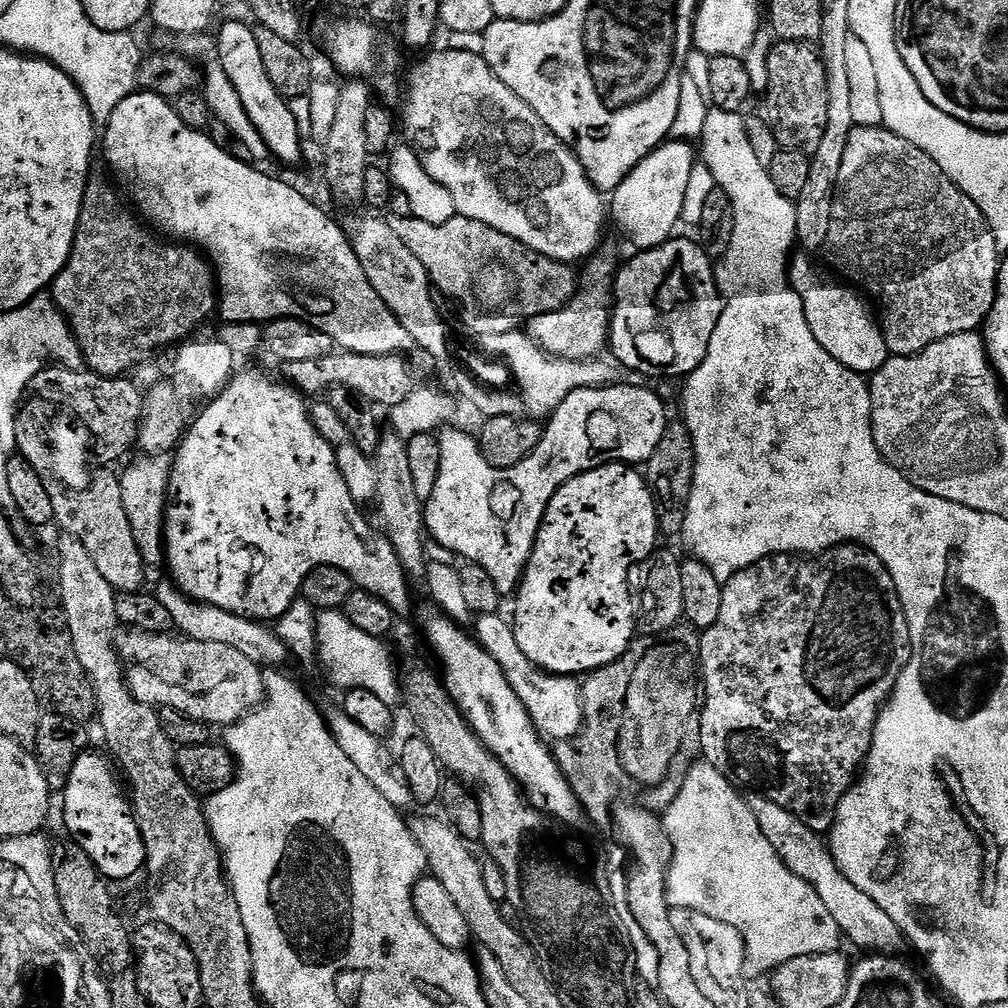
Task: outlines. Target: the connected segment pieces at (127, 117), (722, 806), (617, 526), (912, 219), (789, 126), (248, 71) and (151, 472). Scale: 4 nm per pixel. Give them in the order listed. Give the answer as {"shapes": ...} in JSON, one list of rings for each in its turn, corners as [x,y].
{"shapes":[[[[143,90],[133,92],[122,102],[118,102],[114,114],[110,114],[108,123],[103,125],[102,148],[104,144],[104,156],[108,159],[109,166],[116,168],[117,174],[128,183],[128,188],[132,191],[133,201],[131,200],[131,203],[133,205],[136,203],[140,207],[140,210],[138,209],[139,215],[144,218],[148,216],[147,223],[149,225],[157,224],[168,235],[164,235],[165,237],[181,236],[179,238],[181,241],[195,246],[201,253],[206,254],[214,269],[214,279],[218,285],[218,316],[221,316],[221,321],[224,324],[250,322],[264,326],[273,320],[285,318],[306,320],[311,328],[317,328],[326,333],[337,349],[346,352],[363,356],[391,356],[393,354],[408,354],[408,351],[413,351],[414,345],[410,334],[406,334],[406,330],[400,325],[398,318],[388,309],[386,302],[382,302],[382,298],[378,298],[378,290],[374,290],[374,286],[370,286],[370,282],[358,262],[356,251],[352,249],[349,233],[344,233],[335,224],[336,220],[333,217],[322,214],[317,207],[306,202],[305,198],[290,188],[284,178],[275,180],[274,177],[267,176],[266,173],[259,172],[256,168],[251,168],[251,166],[256,167],[251,163],[248,165],[243,164],[240,160],[235,160],[226,149],[219,148],[210,137],[203,136],[202,133],[195,132],[192,128],[187,128],[183,118],[171,106],[173,105],[167,99],[160,97],[158,93]]],[[[698,760],[689,768],[676,798],[662,816],[662,827],[670,849],[665,892],[669,907],[706,914],[742,936],[745,950],[740,972],[745,979],[751,980],[769,975],[788,960],[837,951],[842,937],[816,891],[785,867],[761,830],[752,824],[747,803],[739,794],[732,782],[708,761]]],[[[615,462],[582,472],[553,494],[544,511],[539,539],[532,548],[514,596],[516,620],[512,629],[522,654],[553,676],[576,678],[606,667],[619,661],[628,643],[634,639],[627,576],[635,564],[651,556],[658,546],[658,501],[652,495],[647,479],[636,472],[639,471],[635,467]]],[[[883,126],[879,128],[855,127],[850,134],[850,142],[846,142],[846,155],[842,158],[842,166],[838,170],[836,193],[832,199],[827,252],[829,262],[837,268],[835,271],[845,281],[851,282],[857,289],[867,293],[874,304],[874,299],[876,299],[875,307],[878,309],[880,329],[892,356],[913,356],[914,353],[926,350],[926,346],[930,346],[942,338],[950,338],[954,334],[963,332],[977,331],[987,321],[996,301],[996,286],[1000,279],[1002,254],[996,249],[994,234],[988,230],[988,219],[982,214],[982,210],[978,210],[974,201],[944,173],[942,166],[938,166],[938,162],[934,162],[934,158],[930,158],[930,154],[918,150],[918,146],[906,142],[906,138],[889,132]]],[[[798,41],[776,42],[769,54],[769,86],[766,91],[768,113],[766,119],[772,127],[780,148],[793,148],[811,154],[818,150],[822,134],[826,134],[828,109],[828,71],[815,43]]],[[[232,20],[226,23],[216,34],[218,54],[224,72],[236,88],[242,106],[258,130],[258,134],[265,140],[269,153],[277,156],[286,166],[296,166],[300,160],[300,124],[292,113],[287,99],[280,95],[273,77],[264,64],[260,40],[253,30],[246,24]]],[[[145,453],[134,459],[122,470],[120,477],[122,503],[130,520],[137,549],[145,565],[163,565],[166,560],[164,547],[164,513],[168,502],[169,478],[172,476],[173,457],[169,453]]]]}

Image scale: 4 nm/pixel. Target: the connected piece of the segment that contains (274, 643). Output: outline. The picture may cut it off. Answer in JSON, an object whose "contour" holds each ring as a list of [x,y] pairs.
{"contour":[[[179,590],[160,592],[159,598],[172,619],[172,628],[179,635],[187,636],[190,640],[198,642],[218,642],[222,646],[230,646],[238,650],[238,654],[246,654],[250,662],[261,666],[280,666],[284,659],[289,659],[290,653],[284,647],[280,637],[263,623],[250,620],[246,616],[235,616],[218,606],[204,604],[200,600],[191,600]]]}

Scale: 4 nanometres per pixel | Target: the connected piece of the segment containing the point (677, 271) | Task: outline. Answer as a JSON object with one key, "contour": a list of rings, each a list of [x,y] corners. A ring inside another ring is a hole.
{"contour":[[[671,238],[656,248],[645,248],[616,273],[612,327],[608,330],[610,352],[624,368],[644,376],[680,376],[686,378],[706,358],[714,326],[724,309],[724,300],[716,286],[713,261],[695,239]]]}

